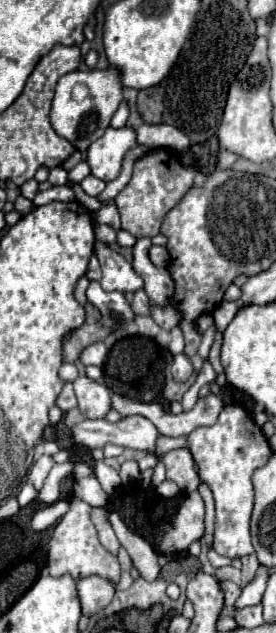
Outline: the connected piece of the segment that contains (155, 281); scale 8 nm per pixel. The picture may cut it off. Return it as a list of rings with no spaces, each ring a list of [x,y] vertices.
[[[140,238],[134,246],[134,258],[132,258],[132,268],[134,272],[144,280],[144,290],[150,296],[152,302],[158,304],[170,304],[172,292],[174,292],[174,282],[168,274],[168,270],[158,268],[150,260],[150,250],[152,242],[150,238]]]

